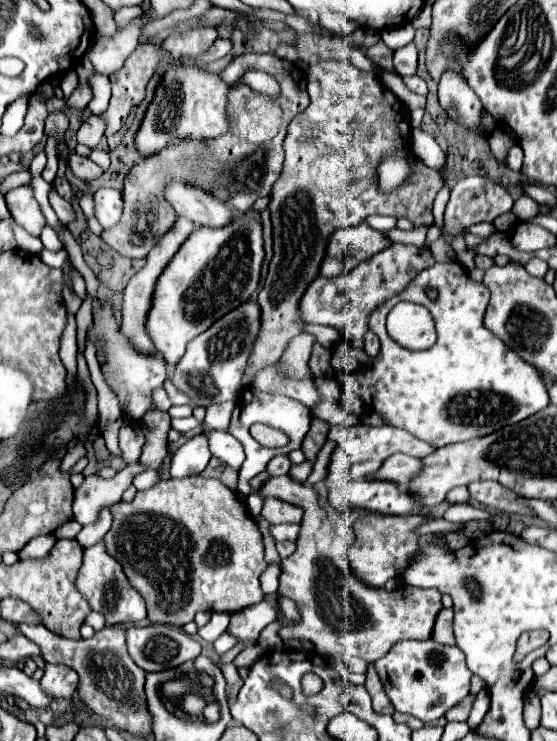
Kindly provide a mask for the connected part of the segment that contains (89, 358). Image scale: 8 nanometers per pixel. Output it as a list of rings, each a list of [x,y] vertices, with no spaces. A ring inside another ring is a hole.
[[[86,342],[86,362],[88,362],[88,368],[90,368],[91,379],[98,390],[98,412],[99,412],[99,429],[106,440],[106,447],[108,450],[122,458],[122,452],[120,452],[118,443],[118,433],[120,429],[120,408],[118,408],[118,400],[116,400],[116,394],[106,386],[104,382],[104,376],[100,372],[100,366],[98,366],[98,360],[96,360],[96,348],[92,342]]]

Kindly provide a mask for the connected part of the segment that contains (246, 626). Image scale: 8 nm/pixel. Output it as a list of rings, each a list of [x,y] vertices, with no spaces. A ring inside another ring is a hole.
[[[278,594],[266,598],[266,604],[256,604],[252,608],[246,608],[244,612],[238,612],[232,616],[230,620],[230,632],[240,640],[256,640],[260,630],[266,628],[270,622],[276,620],[276,602],[278,602]]]

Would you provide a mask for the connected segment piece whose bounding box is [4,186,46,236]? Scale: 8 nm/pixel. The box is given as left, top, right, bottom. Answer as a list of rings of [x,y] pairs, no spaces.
[[[20,186],[20,188],[6,192],[4,200],[6,200],[6,206],[8,206],[12,218],[20,226],[24,226],[32,236],[40,236],[40,230],[46,224],[46,220],[40,212],[38,202],[32,196],[30,186]]]

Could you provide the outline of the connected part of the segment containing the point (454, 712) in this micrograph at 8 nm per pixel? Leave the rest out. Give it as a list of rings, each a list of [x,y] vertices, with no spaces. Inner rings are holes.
[[[468,694],[460,704],[456,704],[456,708],[450,708],[450,710],[446,712],[446,716],[444,716],[444,718],[446,718],[448,722],[454,722],[454,720],[464,722],[464,720],[468,720],[468,714],[470,714],[472,702],[474,702],[474,696],[472,696],[472,694]]]

